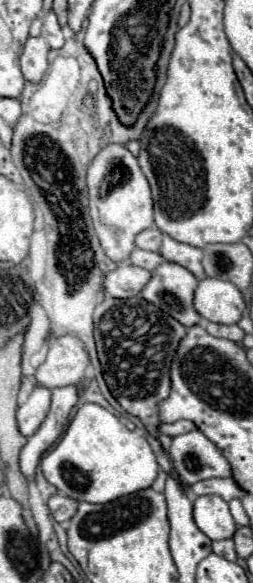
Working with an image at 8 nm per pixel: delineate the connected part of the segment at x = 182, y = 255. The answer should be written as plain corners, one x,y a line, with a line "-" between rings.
165,235
159,253
163,255
165,261
177,263
177,265
189,269
197,279
205,277
205,271
201,267
201,259
203,259
203,251
201,249
185,245
185,243
179,243
179,241
171,239
169,235

